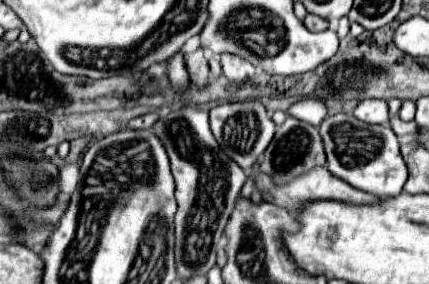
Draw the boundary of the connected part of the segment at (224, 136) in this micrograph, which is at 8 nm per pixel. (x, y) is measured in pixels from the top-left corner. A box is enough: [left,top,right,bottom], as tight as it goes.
[211,100,275,170]

